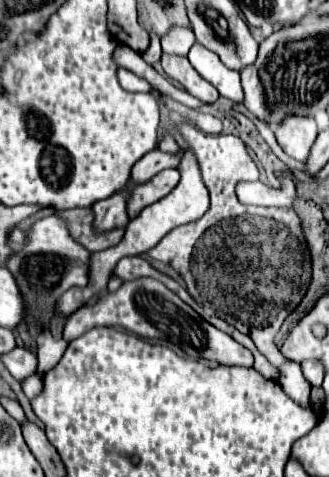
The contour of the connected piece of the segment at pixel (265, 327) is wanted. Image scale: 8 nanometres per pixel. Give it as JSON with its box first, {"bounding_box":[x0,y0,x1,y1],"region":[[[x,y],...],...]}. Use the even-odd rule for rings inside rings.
{"bounding_box":[148,121,310,367],"region":[[[182,121],[180,131],[198,157],[204,183],[210,191],[210,211],[206,211],[206,215],[202,215],[198,221],[172,229],[154,249],[148,251],[148,255],[152,259],[172,265],[184,277],[190,293],[194,285],[198,293],[204,293],[204,297],[212,303],[220,319],[234,325],[240,333],[246,333],[254,341],[258,351],[264,357],[268,357],[272,365],[280,367],[286,361],[286,357],[282,357],[280,349],[274,345],[274,335],[280,329],[282,321],[288,317],[288,313],[296,309],[296,305],[304,297],[310,283],[310,253],[306,249],[306,241],[302,239],[298,215],[290,209],[248,207],[238,203],[238,199],[234,197],[234,185],[238,181],[258,179],[258,167],[248,155],[242,139],[234,135],[224,135],[224,133],[208,135],[198,131],[194,125],[186,121]]]}

